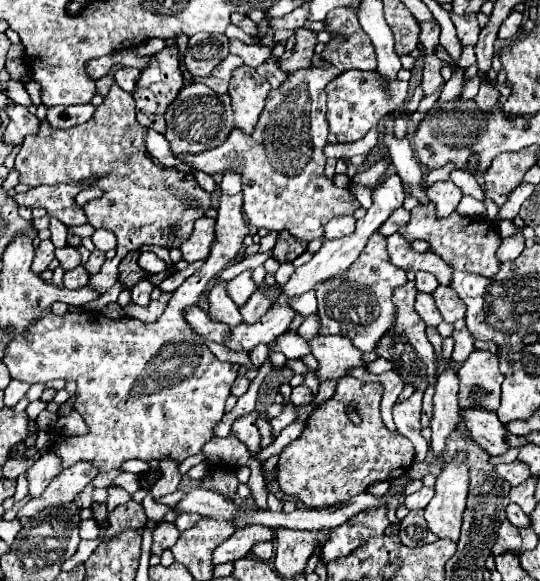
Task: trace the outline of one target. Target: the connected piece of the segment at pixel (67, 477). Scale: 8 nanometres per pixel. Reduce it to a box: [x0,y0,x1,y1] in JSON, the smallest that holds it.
[18,462,98,518]

